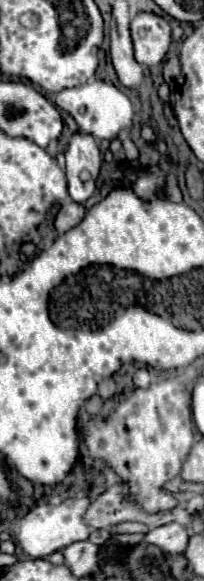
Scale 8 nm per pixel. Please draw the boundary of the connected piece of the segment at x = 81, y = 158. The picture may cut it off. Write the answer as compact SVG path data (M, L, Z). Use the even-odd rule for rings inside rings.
M74 134L66 150L66 178L70 198L84 204L96 190L102 156L90 134Z

